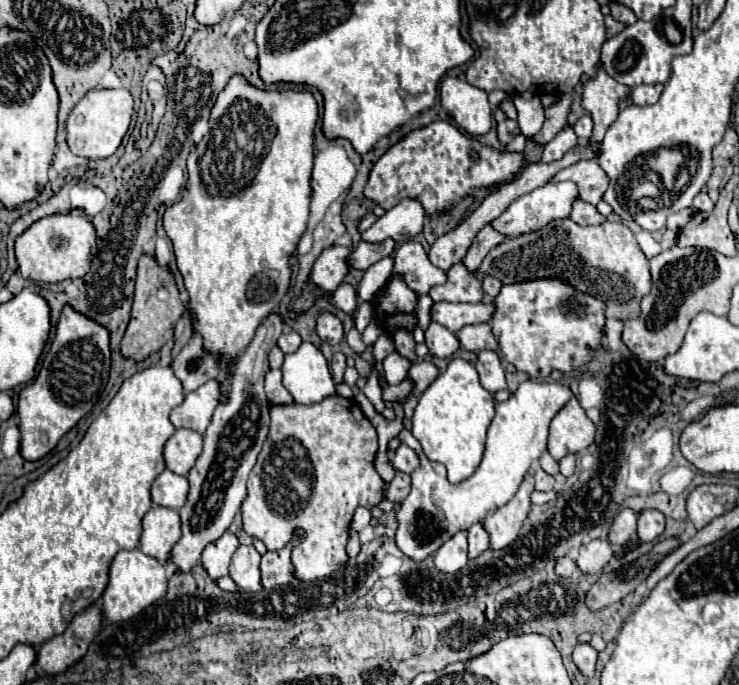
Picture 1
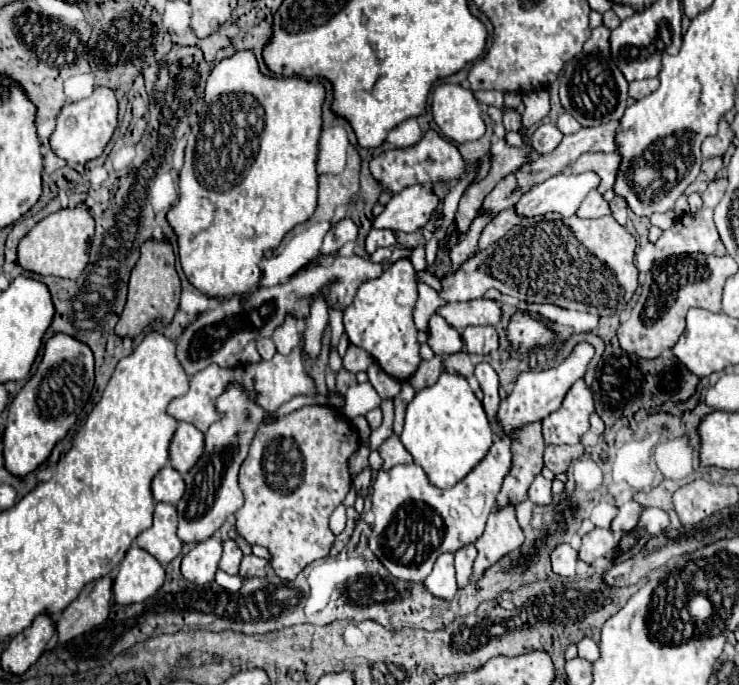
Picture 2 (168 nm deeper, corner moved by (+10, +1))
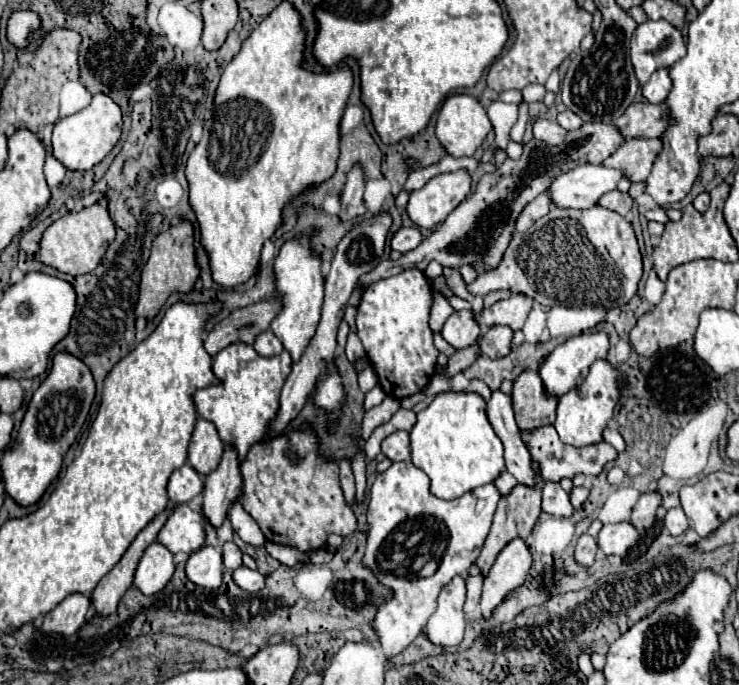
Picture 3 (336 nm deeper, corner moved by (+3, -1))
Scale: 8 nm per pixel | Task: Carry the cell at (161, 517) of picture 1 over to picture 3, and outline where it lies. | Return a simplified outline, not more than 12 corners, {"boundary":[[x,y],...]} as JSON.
{"boundary":[[177,505],[157,539],[171,553],[205,543],[203,515]]}

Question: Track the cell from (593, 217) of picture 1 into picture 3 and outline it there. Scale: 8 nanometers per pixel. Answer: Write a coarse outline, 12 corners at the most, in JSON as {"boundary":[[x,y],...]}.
{"boundary":[[619,189],[599,199],[603,207],[627,217],[633,207],[629,193]]}

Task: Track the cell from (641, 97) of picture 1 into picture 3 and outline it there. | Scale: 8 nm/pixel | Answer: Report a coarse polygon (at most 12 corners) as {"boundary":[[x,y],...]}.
{"boundary":[[655,71],[643,85],[649,103],[661,103],[671,91],[669,71]]}

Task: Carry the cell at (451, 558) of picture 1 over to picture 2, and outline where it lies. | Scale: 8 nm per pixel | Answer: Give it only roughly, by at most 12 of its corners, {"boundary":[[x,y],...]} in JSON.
{"boundary":[[442,553],[424,585],[440,599],[456,595],[454,555]]}

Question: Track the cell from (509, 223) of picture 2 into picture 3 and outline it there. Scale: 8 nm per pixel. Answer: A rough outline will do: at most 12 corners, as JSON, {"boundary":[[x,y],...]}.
{"boundary":[[551,191],[533,199],[517,221],[517,231],[527,231],[551,211]]}

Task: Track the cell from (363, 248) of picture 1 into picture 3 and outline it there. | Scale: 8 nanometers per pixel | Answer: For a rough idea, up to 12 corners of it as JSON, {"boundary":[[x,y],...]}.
{"boundary":[[403,227],[391,249],[407,253],[423,241],[419,227]]}

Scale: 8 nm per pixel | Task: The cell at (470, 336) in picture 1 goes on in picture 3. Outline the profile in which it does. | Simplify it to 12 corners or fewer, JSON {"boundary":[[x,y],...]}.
{"boundary":[[491,327],[479,339],[481,353],[501,359],[511,351],[513,331]]}

